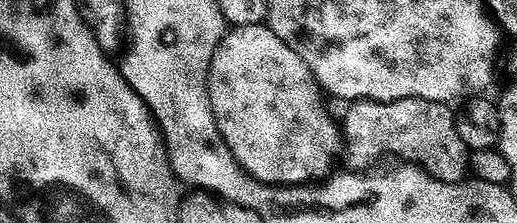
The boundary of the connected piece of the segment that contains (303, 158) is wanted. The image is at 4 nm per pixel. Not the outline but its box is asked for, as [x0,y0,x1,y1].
[206,22,340,185]

